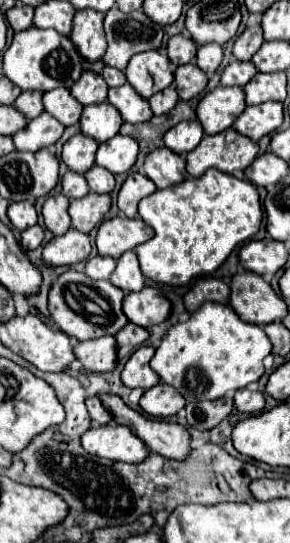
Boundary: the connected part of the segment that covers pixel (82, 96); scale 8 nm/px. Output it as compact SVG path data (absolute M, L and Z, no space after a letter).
M85 70L81 78L71 86L71 94L83 104L101 104L107 100L107 82L101 78L101 74L95 74L91 70Z

